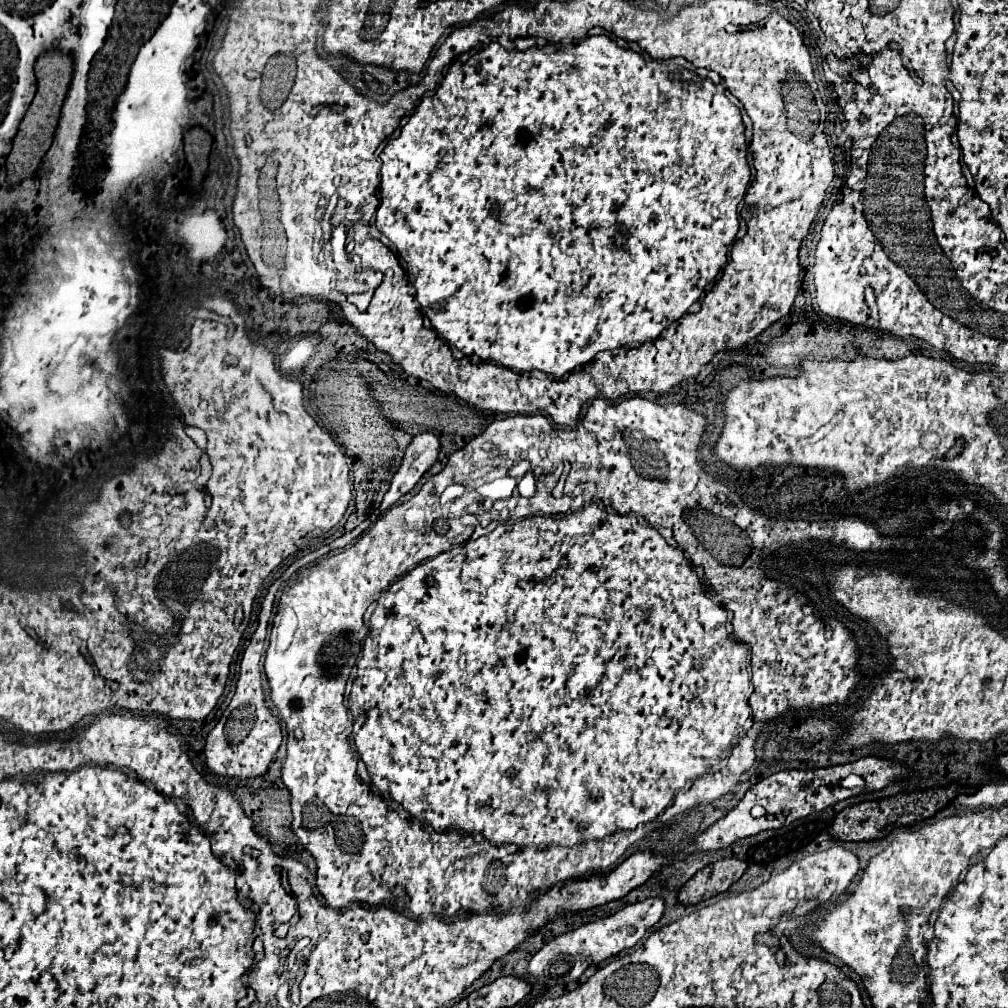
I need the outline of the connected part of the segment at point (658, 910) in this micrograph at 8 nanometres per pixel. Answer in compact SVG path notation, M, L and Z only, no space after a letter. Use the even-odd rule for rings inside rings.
M647 898L643 902L635 902L635 904L627 904L625 908L617 910L615 914L607 916L607 918L601 918L601 920L595 920L595 922L589 922L589 924L583 924L571 932L565 932L561 936L557 936L555 940L551 940L549 944L545 944L529 962L529 974L537 980L545 980L547 984L563 984L563 982L569 982L569 980L577 980L585 970L587 966L591 964L599 964L603 960L609 960L613 958L615 954L619 954L621 950L625 948L633 948L641 938L643 934L653 928L659 918L663 916L663 910L665 910L665 900L663 898ZM557 954L571 954L575 958L573 962L573 968L569 970L569 974L565 978L559 978L559 980L553 980L545 974L549 962L557 956Z

